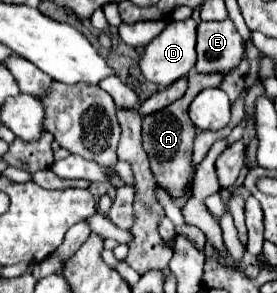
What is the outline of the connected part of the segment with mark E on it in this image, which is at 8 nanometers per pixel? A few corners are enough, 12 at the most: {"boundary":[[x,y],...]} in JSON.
{"boundary":[[231,20],[199,22],[197,72],[229,72],[243,56]]}

